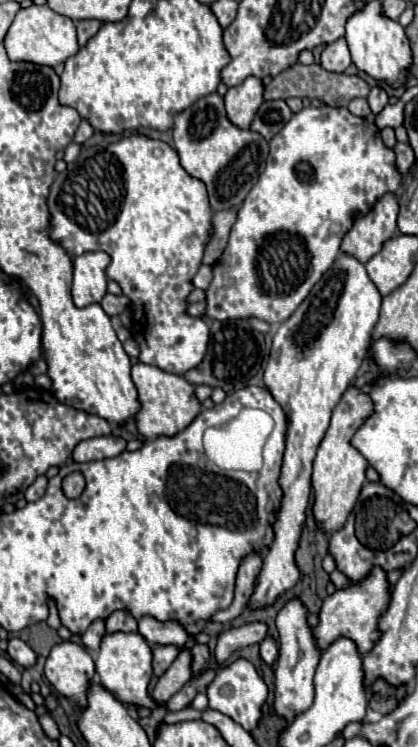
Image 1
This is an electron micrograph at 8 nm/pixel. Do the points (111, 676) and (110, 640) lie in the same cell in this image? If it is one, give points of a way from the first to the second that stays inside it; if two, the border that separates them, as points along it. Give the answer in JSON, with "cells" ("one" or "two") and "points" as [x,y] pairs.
{"cells":"one","points":[[111,658]]}

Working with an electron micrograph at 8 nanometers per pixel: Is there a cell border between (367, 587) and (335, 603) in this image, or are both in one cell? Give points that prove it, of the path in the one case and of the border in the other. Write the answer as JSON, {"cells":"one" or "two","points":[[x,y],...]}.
{"cells":"one","points":[[349,594]]}

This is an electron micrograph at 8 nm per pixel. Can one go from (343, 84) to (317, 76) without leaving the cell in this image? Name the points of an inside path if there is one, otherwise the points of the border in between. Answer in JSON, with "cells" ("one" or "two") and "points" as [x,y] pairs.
{"cells":"one","points":[[330,82]]}

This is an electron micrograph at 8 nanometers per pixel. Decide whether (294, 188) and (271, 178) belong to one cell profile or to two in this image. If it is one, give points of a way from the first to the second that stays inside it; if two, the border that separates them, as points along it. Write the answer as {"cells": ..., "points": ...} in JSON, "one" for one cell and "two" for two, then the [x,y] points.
{"cells":"one","points":[[285,176]]}

